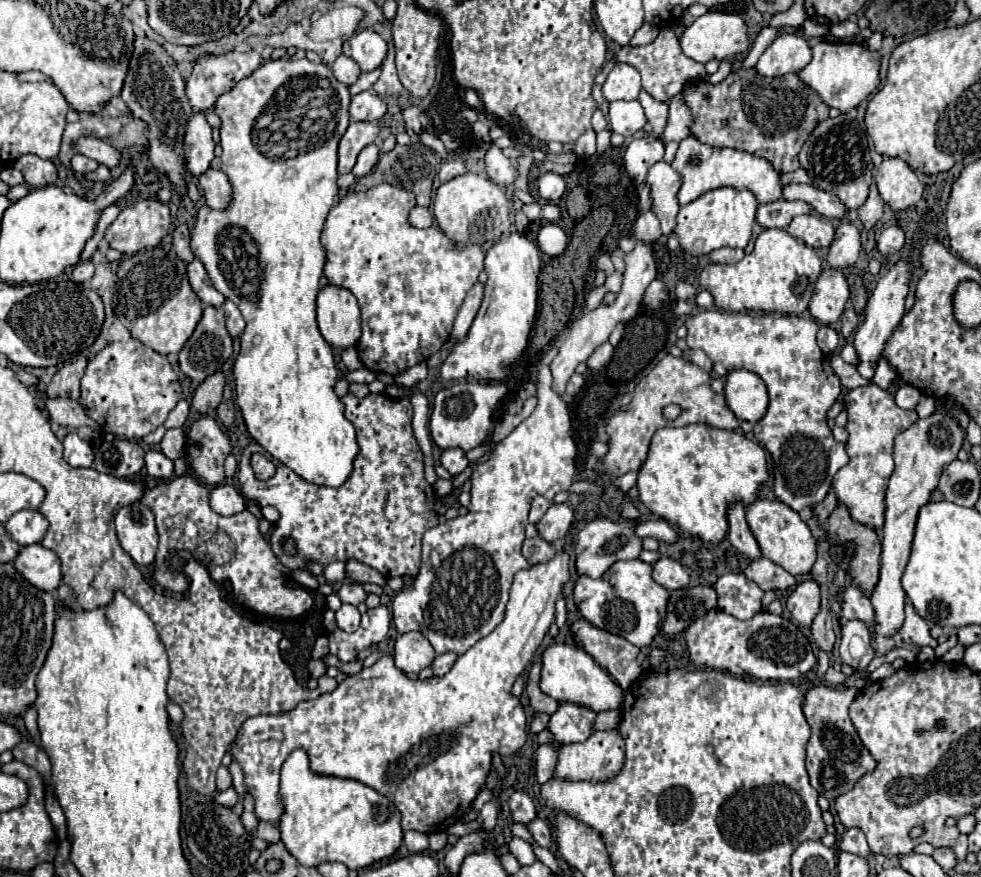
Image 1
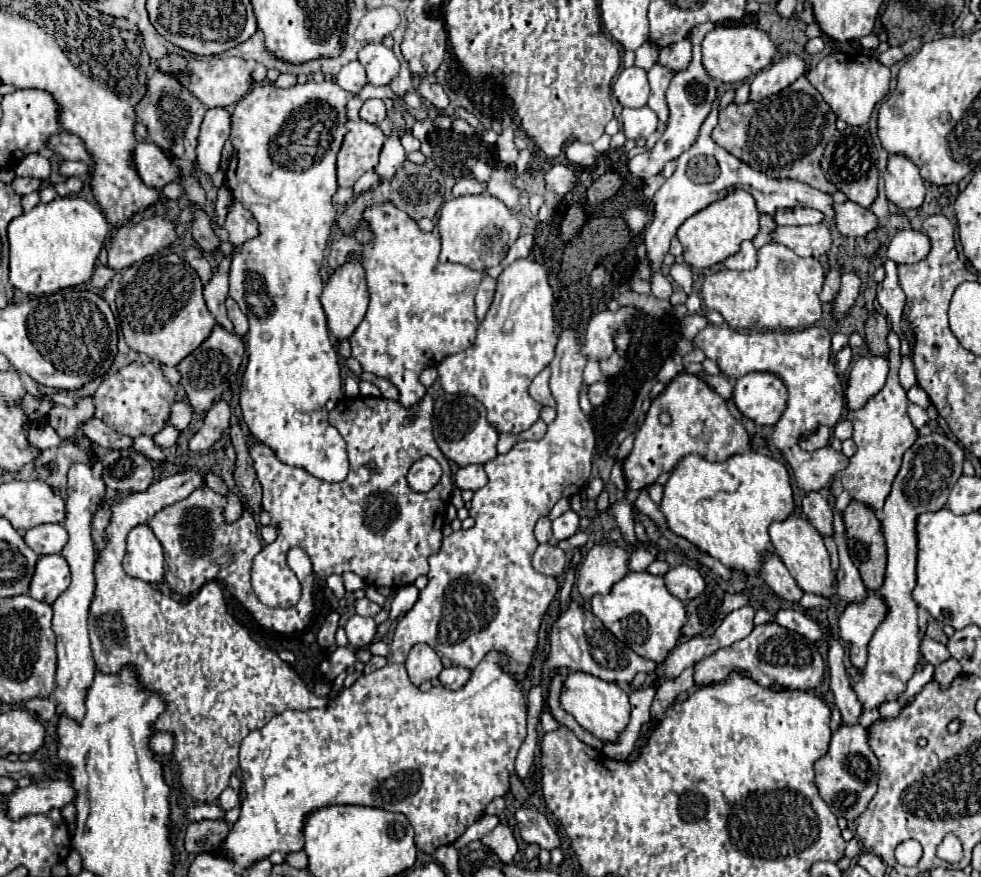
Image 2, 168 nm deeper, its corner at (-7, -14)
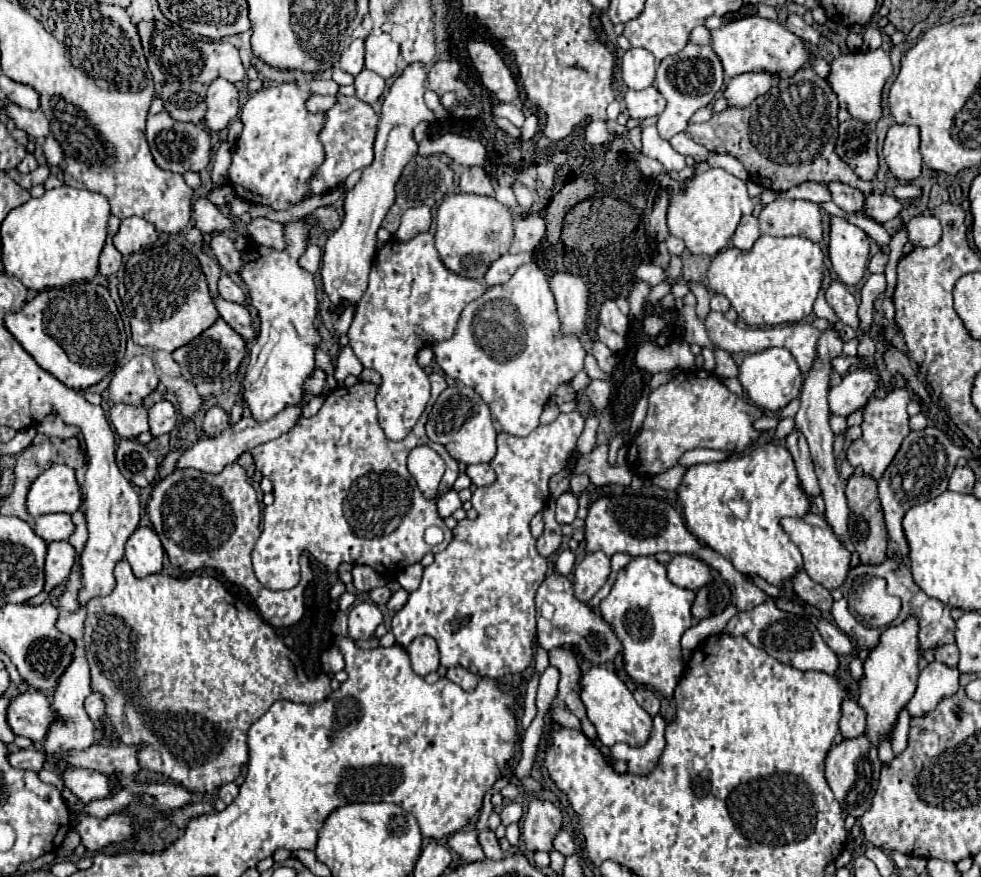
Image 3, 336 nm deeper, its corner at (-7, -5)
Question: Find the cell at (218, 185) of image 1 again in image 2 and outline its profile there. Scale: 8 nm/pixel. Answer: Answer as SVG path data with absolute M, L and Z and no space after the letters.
M236 200L230 206L230 212L228 212L228 218L226 218L224 226L230 232L230 244L236 244L236 246L240 246L240 244L258 236L258 222L250 214L250 210L246 210Z

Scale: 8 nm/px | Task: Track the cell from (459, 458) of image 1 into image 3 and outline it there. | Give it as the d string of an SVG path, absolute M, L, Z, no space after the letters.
M478 463L478 465L468 465L466 467L466 475L472 479L472 483L476 487L484 487L484 485L490 485L494 483L496 475L492 471L492 467L488 463Z

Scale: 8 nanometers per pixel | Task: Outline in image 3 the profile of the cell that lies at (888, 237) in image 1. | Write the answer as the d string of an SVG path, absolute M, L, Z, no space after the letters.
M916 215L906 223L908 243L914 247L932 247L942 237L940 221L934 215Z

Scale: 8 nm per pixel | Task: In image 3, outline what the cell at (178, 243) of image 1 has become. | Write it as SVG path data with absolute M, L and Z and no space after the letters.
M198 251L198 253L196 253L196 257L198 257L198 261L200 261L200 265L202 265L202 271L204 271L204 275L206 275L206 281L208 281L210 293L212 293L212 295L216 295L216 293L218 293L218 291L216 291L216 283L218 283L220 273L222 273L222 269L220 269L218 261L216 261L216 259L212 259L210 255L206 255L204 251Z

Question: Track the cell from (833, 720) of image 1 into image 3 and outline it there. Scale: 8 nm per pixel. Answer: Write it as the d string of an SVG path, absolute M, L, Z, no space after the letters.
M854 737L854 739L844 739L842 743L834 745L824 761L826 769L826 781L836 797L836 801L840 803L840 809L852 817L862 817L870 805L872 805L872 797L876 793L878 787L878 777L880 777L880 759L878 759L878 749L876 745L866 737Z

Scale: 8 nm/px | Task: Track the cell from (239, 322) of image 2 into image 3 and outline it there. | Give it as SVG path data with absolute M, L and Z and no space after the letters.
M224 273L224 275L220 277L220 281L218 281L218 293L220 293L222 299L232 301L232 303L238 303L238 305L242 305L244 299L246 299L242 287L240 287L234 279L230 279L226 273Z

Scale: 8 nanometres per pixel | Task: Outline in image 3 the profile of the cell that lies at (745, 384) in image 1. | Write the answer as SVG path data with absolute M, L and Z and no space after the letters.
M772 347L772 349L760 351L760 353L746 355L744 363L740 365L738 381L740 381L746 397L756 407L760 407L762 411L772 411L772 413L784 409L792 399L796 399L800 395L800 389L804 383L794 357L786 349L780 349L780 347Z

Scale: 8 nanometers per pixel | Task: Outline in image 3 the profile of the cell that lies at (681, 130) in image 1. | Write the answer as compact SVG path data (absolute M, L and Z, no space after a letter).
M688 43L680 53L664 59L656 71L656 85L666 99L666 109L658 117L658 133L670 141L674 135L688 127L690 117L704 105L708 105L724 85L724 71L710 45Z

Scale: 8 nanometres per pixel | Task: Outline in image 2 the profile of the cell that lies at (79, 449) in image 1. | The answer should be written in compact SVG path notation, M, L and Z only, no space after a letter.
M74 462L68 472L68 494L66 494L66 520L64 528L70 534L68 544L62 550L70 570L72 584L58 596L52 604L54 620L52 630L56 632L56 654L58 654L58 672L56 672L56 716L66 716L74 722L82 722L86 714L86 690L94 682L94 658L88 640L88 608L94 596L94 544L90 534L90 514L94 514L94 506L98 506L98 494L106 494L106 486L102 480L94 480L90 464Z

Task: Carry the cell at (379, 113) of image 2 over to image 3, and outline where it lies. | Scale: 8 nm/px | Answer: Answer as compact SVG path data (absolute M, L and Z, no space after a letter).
M364 69L362 73L356 75L354 87L356 87L356 97L360 101L364 101L368 105L374 105L384 93L384 79L380 75L376 75L374 71Z

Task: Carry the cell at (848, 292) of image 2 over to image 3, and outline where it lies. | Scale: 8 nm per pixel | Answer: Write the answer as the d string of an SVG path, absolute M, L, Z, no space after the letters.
M832 217L830 227L830 261L844 285L856 285L868 265L868 235L844 219Z

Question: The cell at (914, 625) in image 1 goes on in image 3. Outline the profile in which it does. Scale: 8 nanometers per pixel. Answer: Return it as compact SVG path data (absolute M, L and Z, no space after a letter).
M954 643L938 645L934 649L934 657L936 657L936 661L942 661L942 663L946 663L950 667L956 667L956 663L958 663L958 647Z

